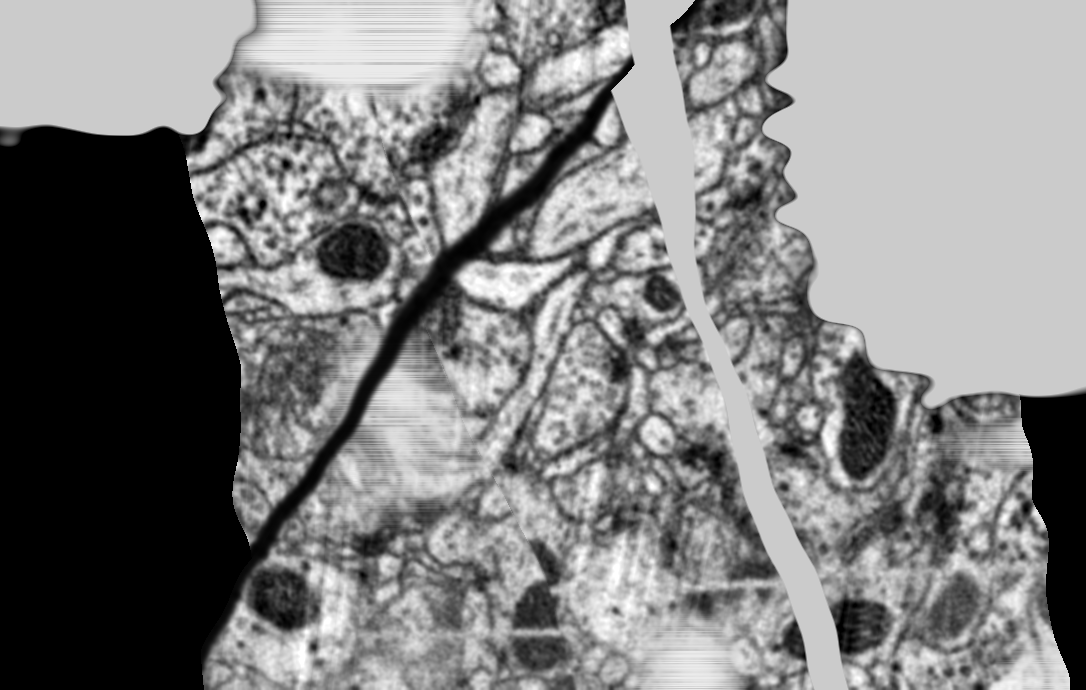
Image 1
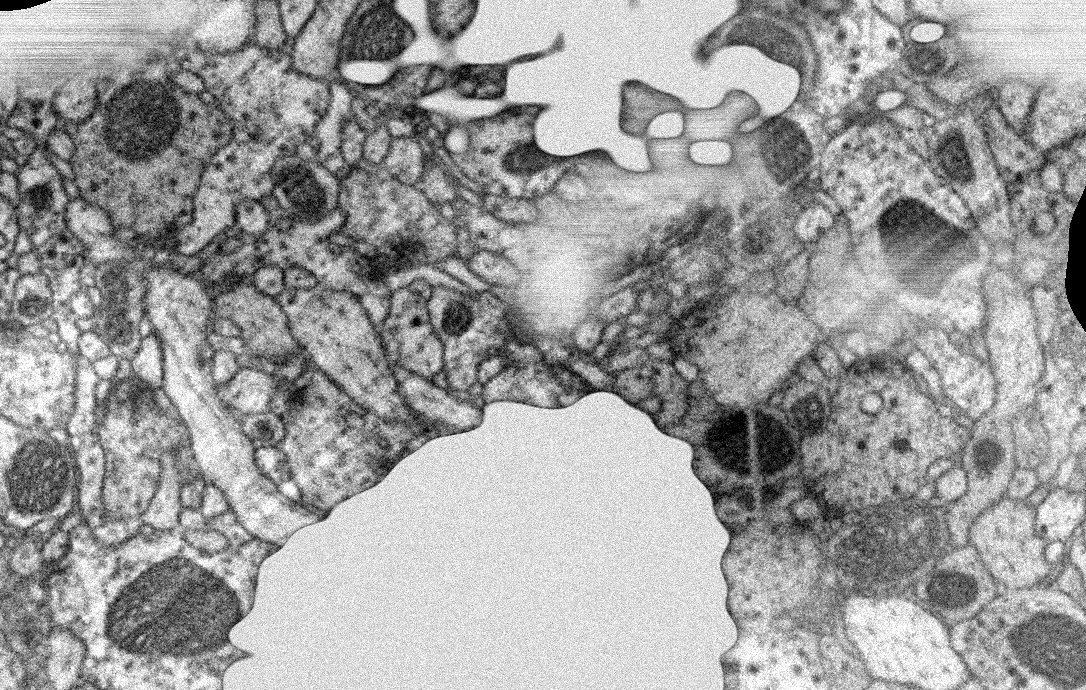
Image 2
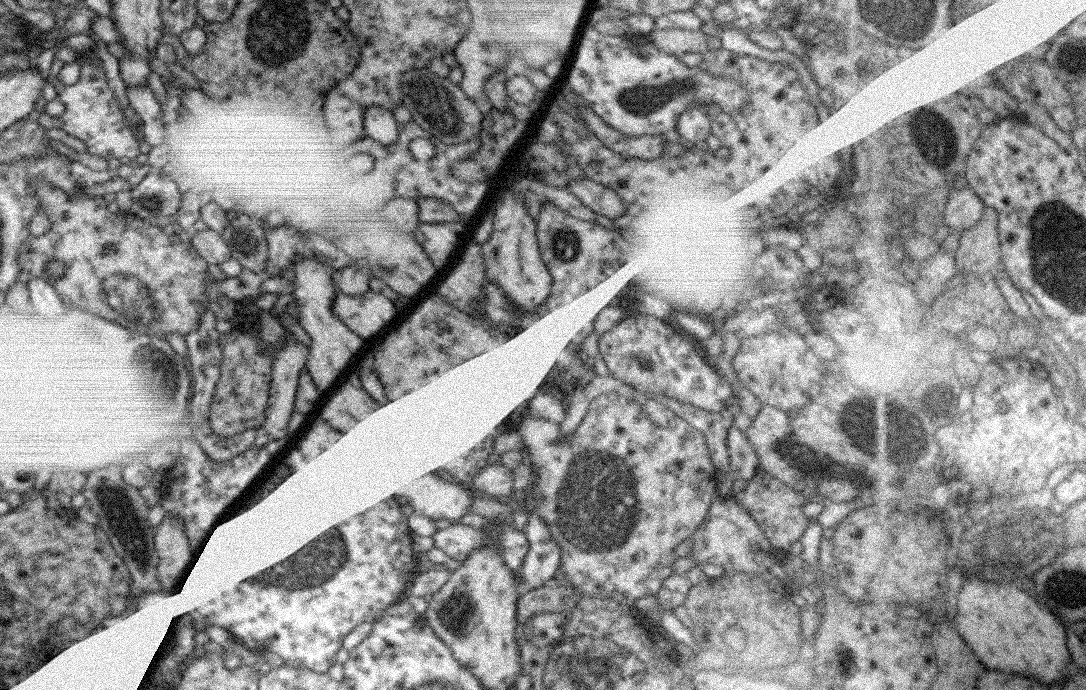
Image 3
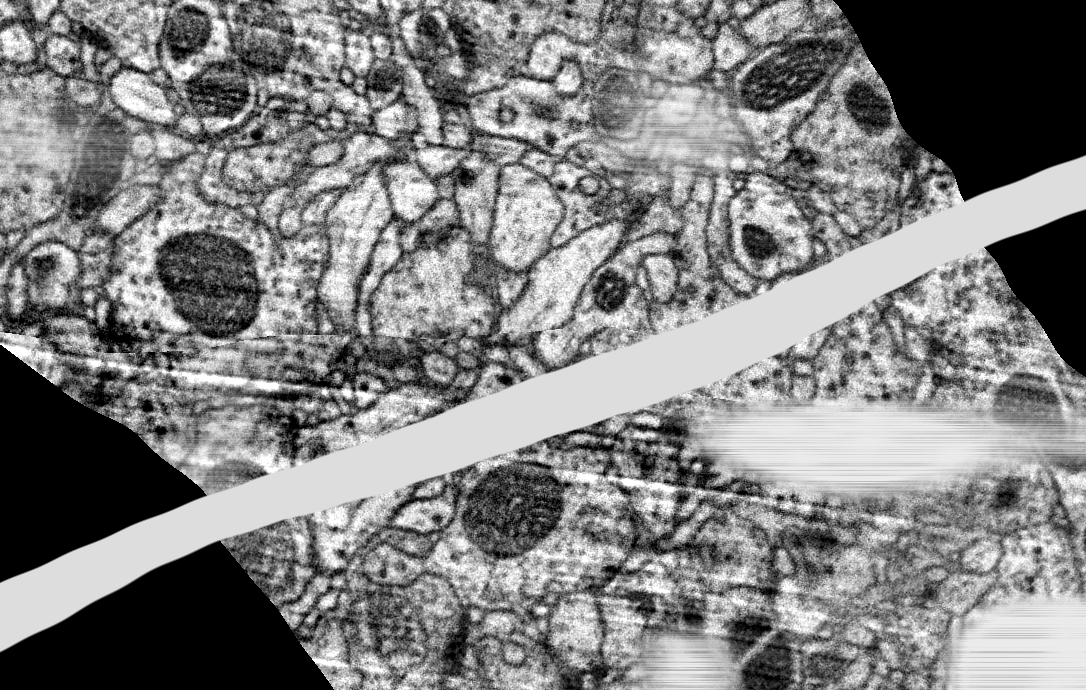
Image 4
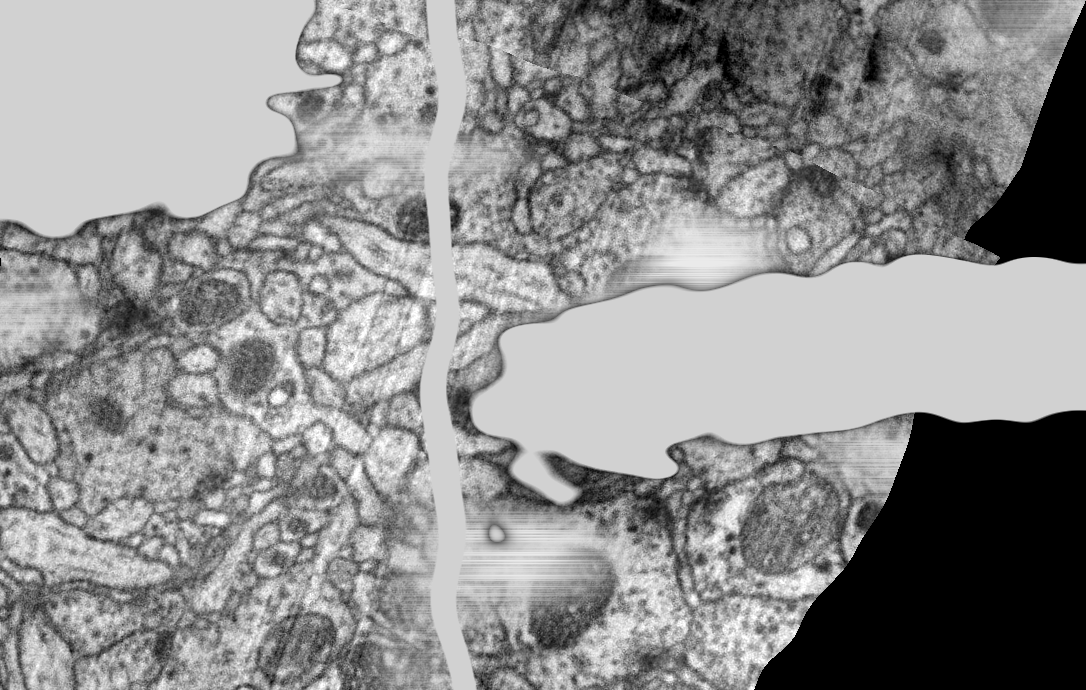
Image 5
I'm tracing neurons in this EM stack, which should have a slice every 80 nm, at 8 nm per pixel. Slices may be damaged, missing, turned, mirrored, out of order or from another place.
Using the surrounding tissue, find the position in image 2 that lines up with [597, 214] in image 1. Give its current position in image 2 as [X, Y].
[380, 372]

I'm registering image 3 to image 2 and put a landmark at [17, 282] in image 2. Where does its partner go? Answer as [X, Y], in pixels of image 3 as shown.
[141, 177]

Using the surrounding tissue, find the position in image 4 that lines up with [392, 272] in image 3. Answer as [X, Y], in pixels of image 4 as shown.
[465, 177]

